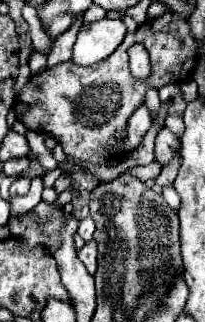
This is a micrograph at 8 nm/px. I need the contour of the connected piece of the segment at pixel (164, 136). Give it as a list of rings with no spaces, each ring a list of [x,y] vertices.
[[[163,127],[155,139],[155,159],[161,165],[167,165],[173,159],[175,151],[177,151],[177,137],[167,127]]]

